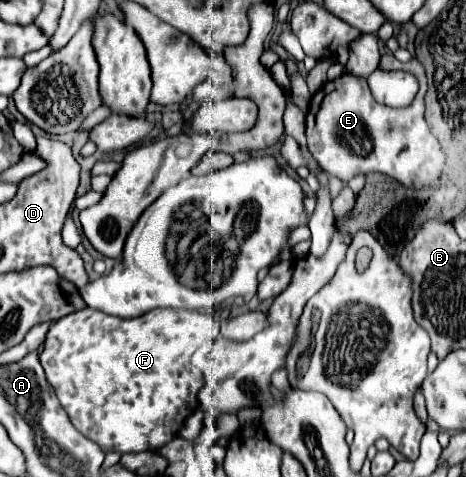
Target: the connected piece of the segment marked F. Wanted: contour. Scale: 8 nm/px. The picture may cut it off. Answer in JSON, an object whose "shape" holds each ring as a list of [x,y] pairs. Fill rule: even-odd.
{"shape":[[[335,229],[329,251],[321,259],[315,259],[313,255],[297,259],[295,277],[291,279],[289,287],[279,297],[275,297],[273,305],[267,311],[267,329],[263,329],[249,341],[237,343],[225,337],[217,339],[224,321],[223,309],[221,311],[219,308],[209,307],[207,315],[187,309],[155,309],[135,319],[121,319],[85,307],[59,319],[49,329],[43,351],[39,353],[41,365],[75,429],[95,441],[103,451],[155,451],[177,437],[185,419],[197,409],[197,405],[203,411],[213,413],[237,413],[245,407],[265,409],[267,405],[273,405],[273,395],[269,389],[271,375],[277,369],[285,367],[285,357],[297,337],[297,325],[305,303],[335,275],[349,243],[349,235],[343,235],[339,229]],[[215,310],[218,310],[218,314],[221,313],[220,319],[215,319]]]}

